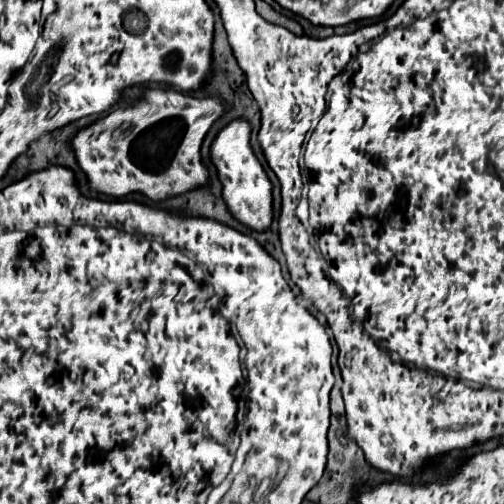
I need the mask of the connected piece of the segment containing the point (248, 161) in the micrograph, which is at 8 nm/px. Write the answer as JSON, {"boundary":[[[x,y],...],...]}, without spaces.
{"boundary":[[[245,117],[233,119],[217,133],[211,143],[211,161],[217,167],[217,175],[223,185],[223,201],[233,217],[253,231],[269,229],[273,221],[273,183],[253,153],[251,123]]]}

